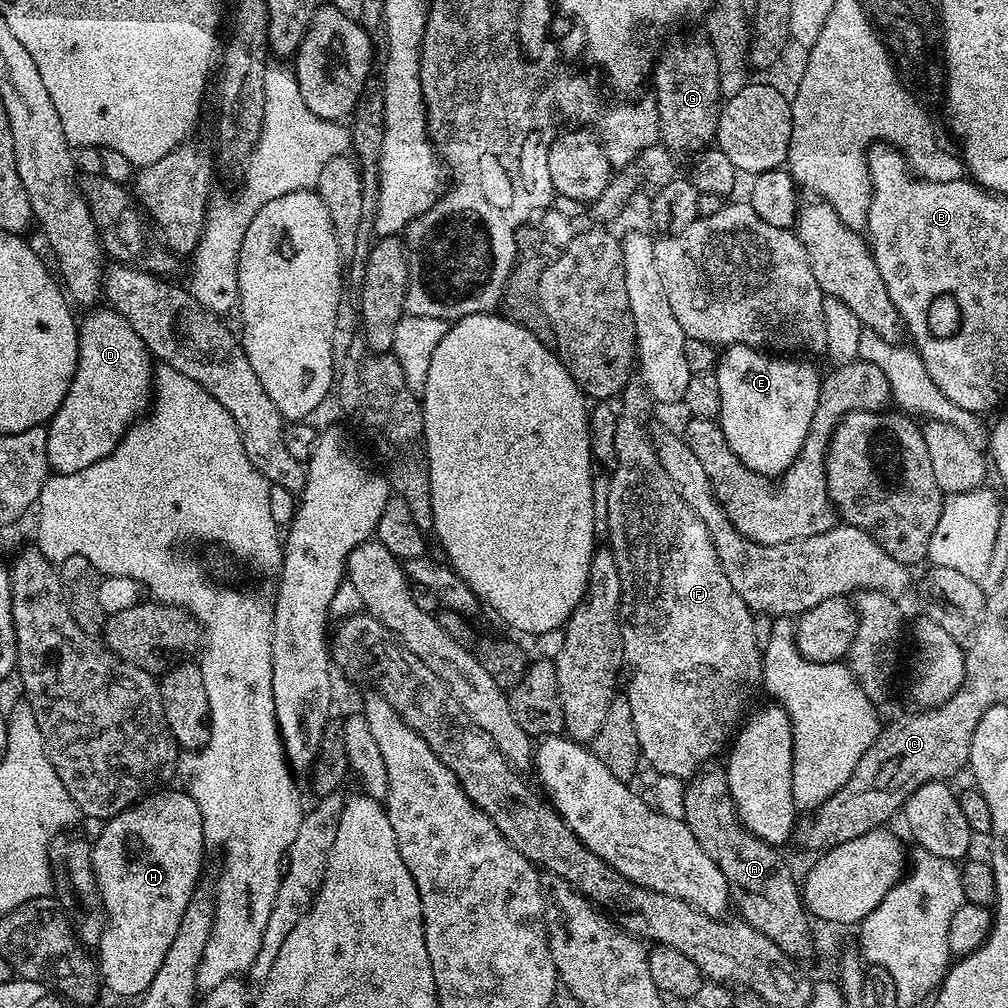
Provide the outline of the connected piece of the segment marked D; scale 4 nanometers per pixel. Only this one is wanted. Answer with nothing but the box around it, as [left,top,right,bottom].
[46,306,154,476]

